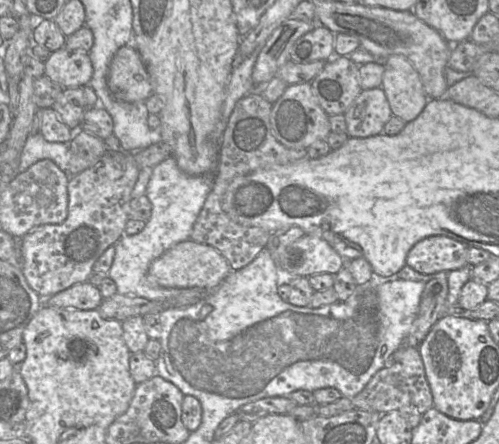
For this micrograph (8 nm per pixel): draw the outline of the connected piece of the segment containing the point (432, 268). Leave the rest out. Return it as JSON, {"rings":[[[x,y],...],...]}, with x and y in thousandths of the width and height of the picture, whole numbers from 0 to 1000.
{"rings":[[[860,532],[822,561],[814,597],[848,617],[924,606],[938,597],[938,556],[896,532]]]}

